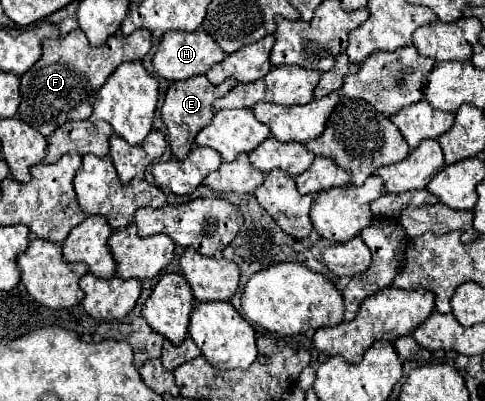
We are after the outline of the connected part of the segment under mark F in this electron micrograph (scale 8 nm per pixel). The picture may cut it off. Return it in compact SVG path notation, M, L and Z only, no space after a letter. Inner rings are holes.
M76 29L58 39L50 53L50 39L42 43L42 57L30 69L30 73L22 75L22 103L16 113L18 119L38 129L44 137L54 133L60 125L74 119L88 119L92 113L92 103L98 89L106 83L108 75L124 61L142 59L152 47L152 33L148 29L134 31L132 35L112 35L104 45L90 47L86 35Z

